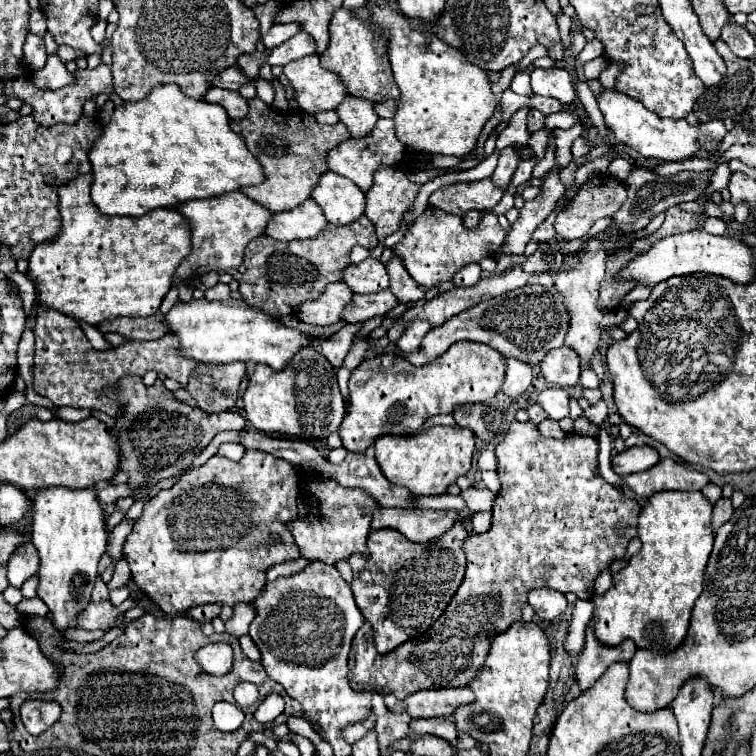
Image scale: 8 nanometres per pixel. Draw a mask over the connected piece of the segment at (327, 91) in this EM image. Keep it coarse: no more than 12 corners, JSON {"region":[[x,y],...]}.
{"region":[[318,54],[286,64],[300,108],[334,110],[348,94]]}

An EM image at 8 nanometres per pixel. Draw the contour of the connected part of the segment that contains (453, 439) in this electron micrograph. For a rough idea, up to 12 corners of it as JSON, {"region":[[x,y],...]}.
{"region":[[434,426],[374,442],[382,474],[444,494],[470,470],[470,428]]}

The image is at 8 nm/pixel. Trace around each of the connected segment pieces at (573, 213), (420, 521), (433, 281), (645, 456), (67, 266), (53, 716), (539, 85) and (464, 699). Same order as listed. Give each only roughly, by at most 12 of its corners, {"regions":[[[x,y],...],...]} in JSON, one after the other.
{"regions":[[[610,174],[592,176],[554,228],[564,240],[588,236],[616,214],[626,188]],[[376,508],[372,530],[412,542],[442,536],[456,510]],[[428,206],[394,246],[426,290],[494,256],[494,212],[476,228]],[[634,446],[612,458],[620,476],[652,468],[656,448]],[[92,172],[30,254],[40,302],[152,316],[192,252],[176,208],[102,214]],[[26,700],[20,718],[40,736],[60,718],[60,704]],[[534,68],[532,90],[560,100],[576,100],[572,76],[564,68]],[[470,688],[422,690],[396,700],[386,696],[392,712],[412,718],[448,716],[472,704]]]}

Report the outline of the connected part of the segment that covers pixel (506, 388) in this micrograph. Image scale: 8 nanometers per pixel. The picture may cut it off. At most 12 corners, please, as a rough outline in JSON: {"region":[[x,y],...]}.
{"region":[[508,358],[502,392],[516,398],[530,386],[530,364]]}

